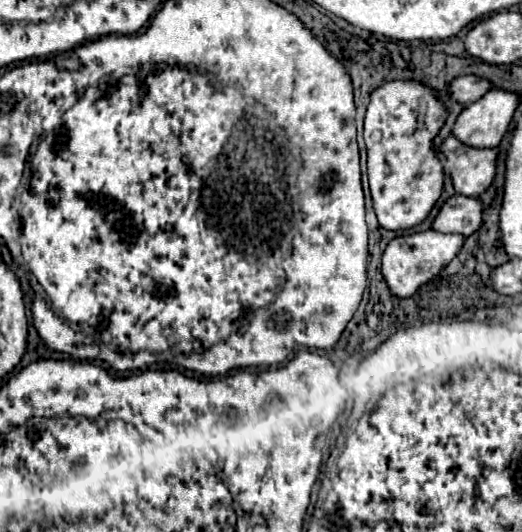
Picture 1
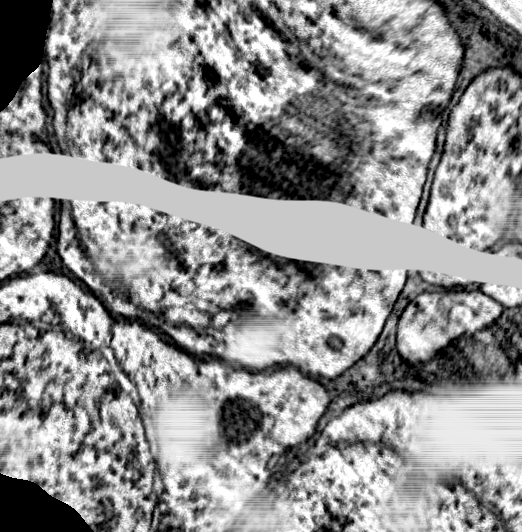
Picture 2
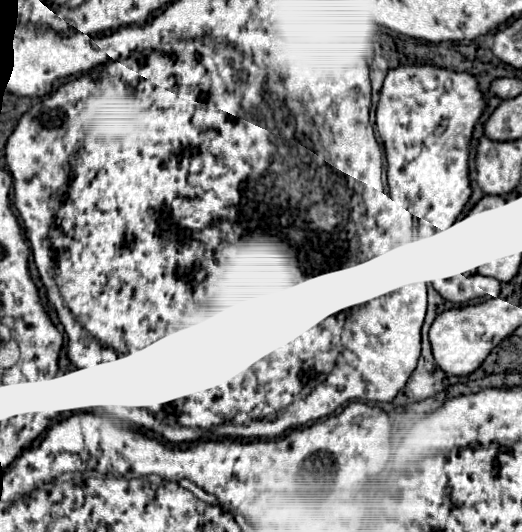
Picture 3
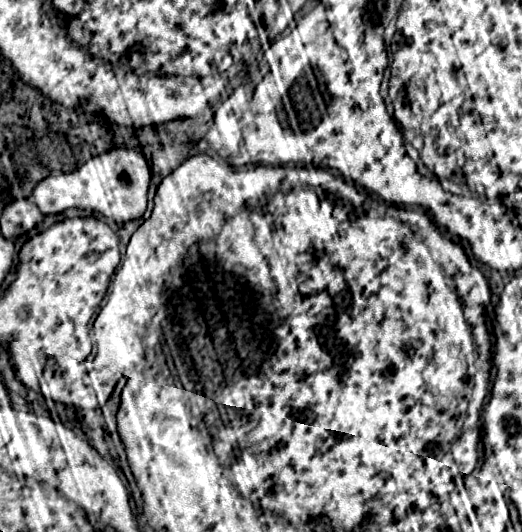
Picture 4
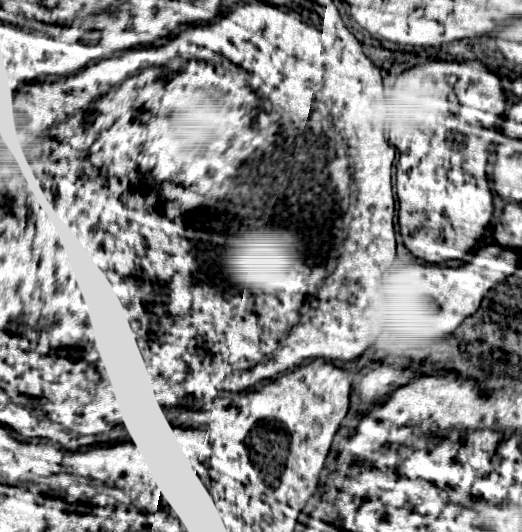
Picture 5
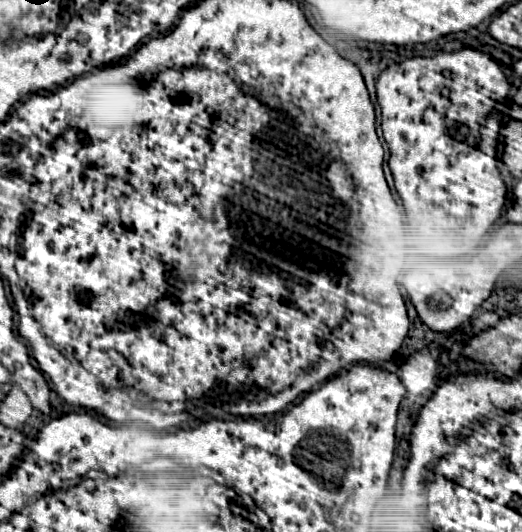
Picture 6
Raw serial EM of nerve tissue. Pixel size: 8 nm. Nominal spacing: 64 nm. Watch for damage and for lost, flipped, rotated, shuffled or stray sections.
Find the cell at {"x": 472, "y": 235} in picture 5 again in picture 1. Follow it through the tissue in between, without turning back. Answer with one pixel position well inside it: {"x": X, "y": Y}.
{"x": 406, "y": 178}

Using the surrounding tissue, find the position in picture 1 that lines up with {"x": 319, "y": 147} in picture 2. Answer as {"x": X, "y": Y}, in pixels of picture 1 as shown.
{"x": 270, "y": 182}

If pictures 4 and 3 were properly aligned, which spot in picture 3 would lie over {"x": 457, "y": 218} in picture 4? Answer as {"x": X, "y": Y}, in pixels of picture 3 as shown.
{"x": 135, "y": 452}

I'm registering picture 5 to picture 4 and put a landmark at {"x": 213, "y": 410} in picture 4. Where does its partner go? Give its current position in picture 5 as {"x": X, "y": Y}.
{"x": 284, "y": 158}

